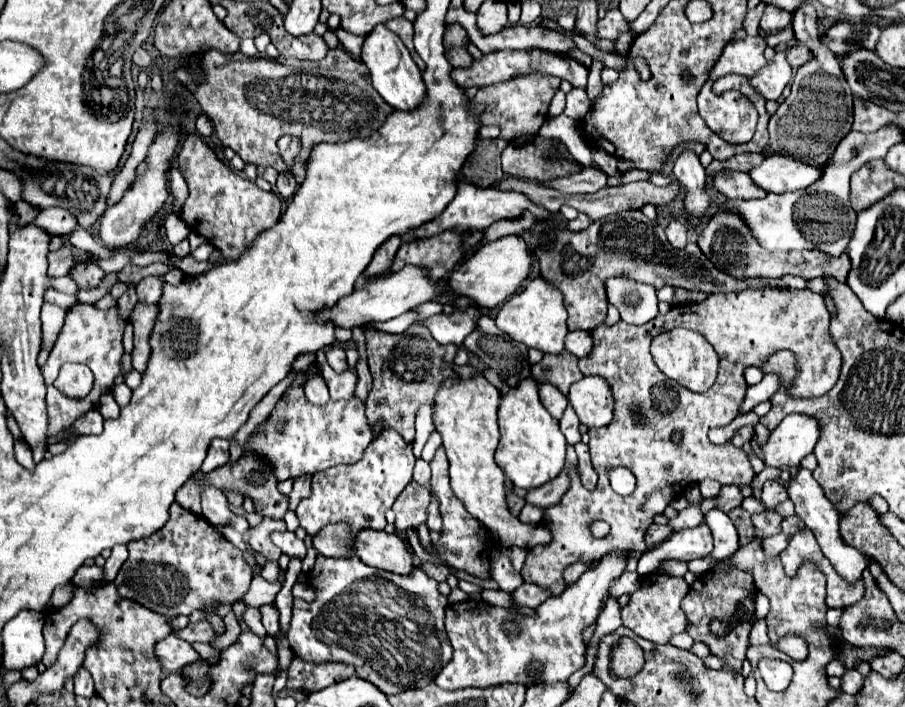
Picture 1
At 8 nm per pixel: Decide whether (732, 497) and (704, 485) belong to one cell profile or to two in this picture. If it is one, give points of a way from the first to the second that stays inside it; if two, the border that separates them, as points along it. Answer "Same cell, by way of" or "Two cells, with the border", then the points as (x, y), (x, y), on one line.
Two cells, with the border (702, 497), (708, 499), (715, 498), (715, 496), (719, 495), (722, 486)

